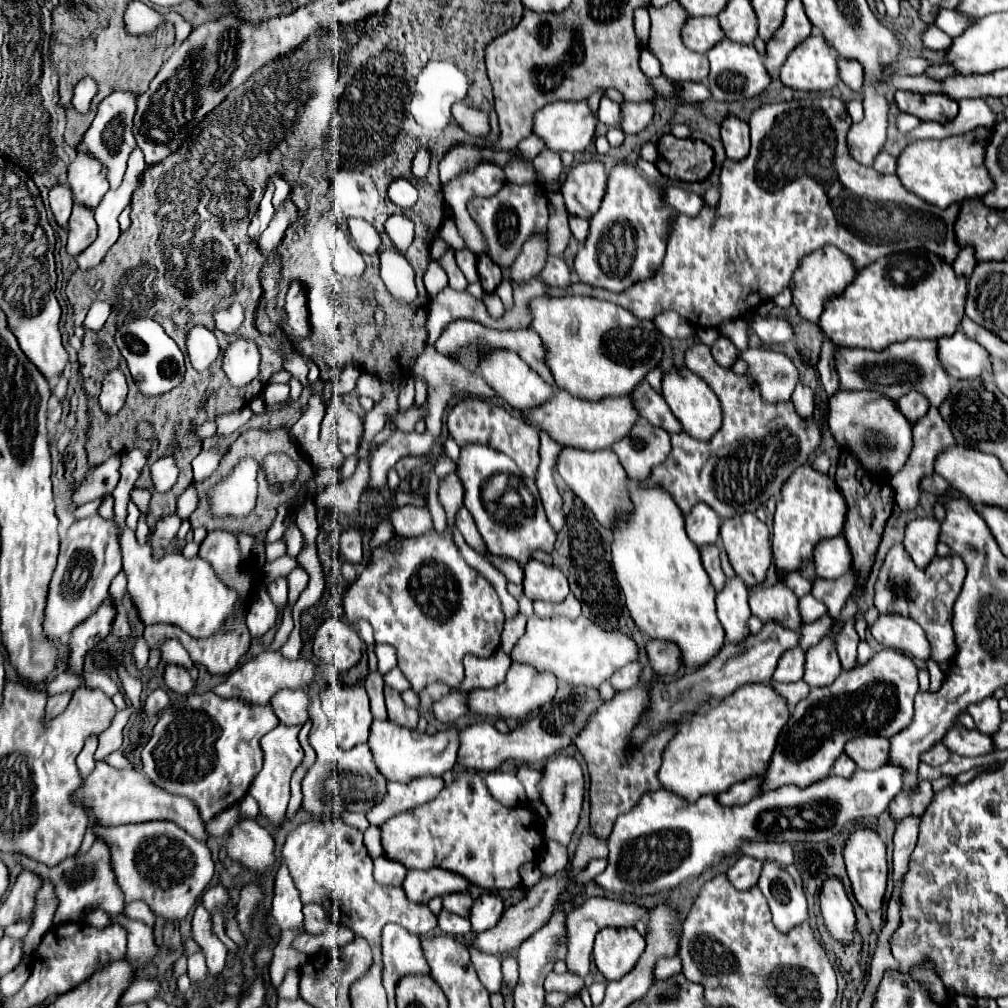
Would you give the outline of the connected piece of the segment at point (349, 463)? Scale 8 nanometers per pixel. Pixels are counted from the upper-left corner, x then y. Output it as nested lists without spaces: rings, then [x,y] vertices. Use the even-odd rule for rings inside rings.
[[[357,453],[350,457],[347,457],[343,463],[343,466],[338,471],[341,477],[341,482],[350,478],[357,468]]]

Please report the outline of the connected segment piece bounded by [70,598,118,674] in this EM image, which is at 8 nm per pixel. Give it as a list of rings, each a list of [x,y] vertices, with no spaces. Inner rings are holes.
[[[106,598],[88,620],[84,620],[74,628],[74,634],[70,640],[70,672],[76,672],[76,674],[82,672],[82,662],[86,652],[92,650],[98,644],[98,640],[110,634],[116,612],[118,610],[112,598]]]

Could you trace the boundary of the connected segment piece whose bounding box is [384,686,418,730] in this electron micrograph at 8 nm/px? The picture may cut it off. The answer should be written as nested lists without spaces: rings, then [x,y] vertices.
[[[384,686],[384,698],[386,698],[386,708],[388,708],[388,718],[394,720],[396,724],[402,724],[414,730],[418,722],[418,710],[406,706],[400,698],[400,692],[390,686]]]

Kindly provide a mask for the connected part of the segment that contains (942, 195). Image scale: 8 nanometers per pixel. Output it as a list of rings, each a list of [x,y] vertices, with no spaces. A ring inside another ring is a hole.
[[[974,130],[964,136],[950,136],[944,140],[916,140],[910,142],[898,160],[896,176],[902,186],[916,194],[918,198],[938,206],[948,208],[950,204],[962,204],[964,200],[980,198],[992,190],[992,180],[984,166],[984,148],[986,148],[986,132]]]

